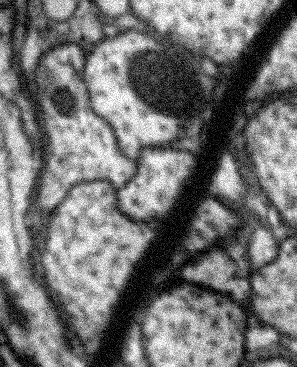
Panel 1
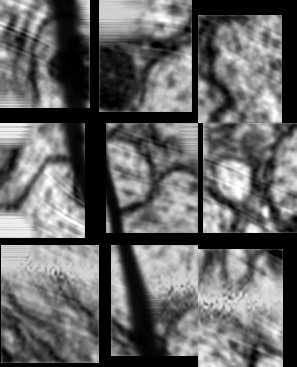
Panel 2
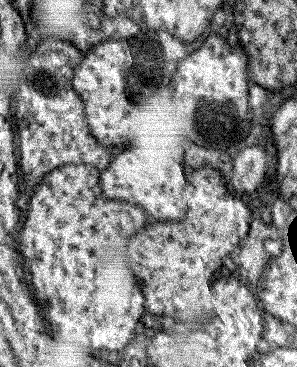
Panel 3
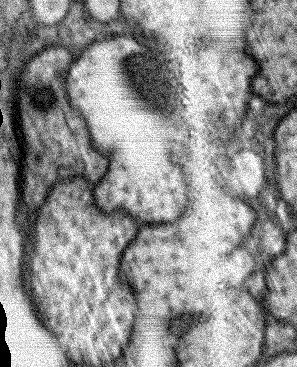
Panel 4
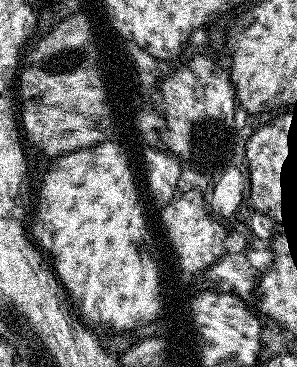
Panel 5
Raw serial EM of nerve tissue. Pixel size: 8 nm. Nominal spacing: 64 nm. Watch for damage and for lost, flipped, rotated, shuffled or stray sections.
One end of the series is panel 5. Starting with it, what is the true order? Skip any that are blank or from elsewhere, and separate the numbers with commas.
5, 3, 4, 1, 2

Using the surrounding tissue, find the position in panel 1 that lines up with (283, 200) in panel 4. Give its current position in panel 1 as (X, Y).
(275, 208)

